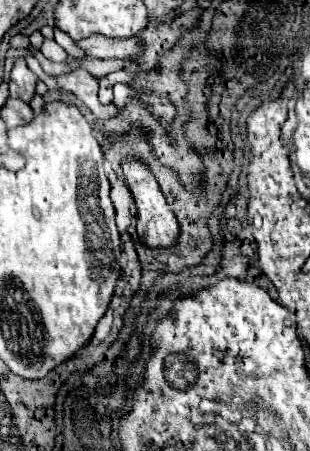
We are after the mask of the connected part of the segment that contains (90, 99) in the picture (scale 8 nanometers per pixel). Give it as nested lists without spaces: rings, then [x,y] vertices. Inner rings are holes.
[[[26,56],[26,60],[28,60],[30,70],[34,70],[48,88],[70,90],[74,96],[78,96],[78,100],[82,100],[88,106],[88,110],[96,118],[116,116],[118,108],[114,104],[108,104],[108,106],[100,104],[100,100],[98,100],[98,80],[90,72],[86,72],[84,68],[74,70],[74,72],[68,72],[68,74],[60,74],[60,76],[48,76],[48,74],[44,74],[44,70],[36,62],[36,58]],[[30,60],[32,60],[32,64],[30,64]]]

